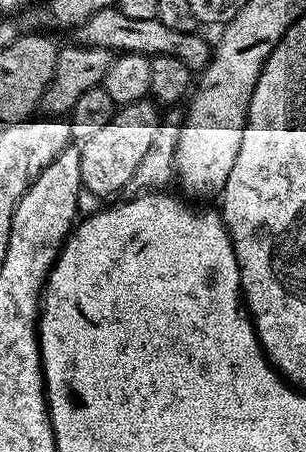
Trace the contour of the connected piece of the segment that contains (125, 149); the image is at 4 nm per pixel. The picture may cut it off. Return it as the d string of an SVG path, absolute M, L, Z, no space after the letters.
M153 100L133 101L131 105L121 106L113 119L101 131L93 133L80 145L80 179L87 194L95 193L106 197L109 193L122 193L128 179L136 175L136 166L144 159L148 146L160 128L159 106Z

